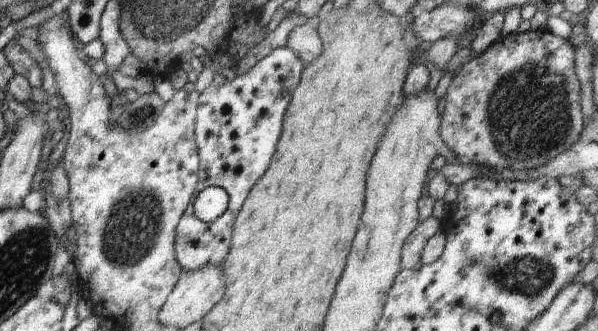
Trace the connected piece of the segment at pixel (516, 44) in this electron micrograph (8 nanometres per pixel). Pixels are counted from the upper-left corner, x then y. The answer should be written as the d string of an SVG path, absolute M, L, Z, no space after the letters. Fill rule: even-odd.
M548 29L510 33L484 52L466 61L454 73L445 93L440 134L446 146L462 160L490 167L530 170L546 164L581 138L581 84L575 69L575 48Z

